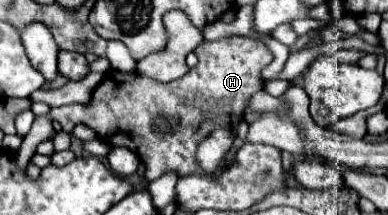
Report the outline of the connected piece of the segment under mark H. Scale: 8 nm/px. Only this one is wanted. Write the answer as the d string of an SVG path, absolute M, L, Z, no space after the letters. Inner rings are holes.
M231 35L225 39L217 39L217 41L203 41L197 49L197 65L191 67L181 79L169 81L169 83L161 83L157 79L149 79L143 73L131 71L131 73L123 73L123 71L107 71L103 81L95 87L95 91L91 93L89 103L75 103L75 105L61 105L51 109L49 117L51 119L59 119L61 127L71 133L73 127L77 123L85 123L89 125L101 141L105 141L111 147L127 147L133 153L137 153L137 157L145 163L145 179L147 181L155 181L165 173L177 173L177 177L185 177L185 175L207 175L207 177L221 177L221 173L227 167L227 157L223 159L221 167L215 173L207 173L199 161L197 161L197 147L215 131L215 129L227 129L233 137L237 131L237 125L243 121L245 109L249 107L249 99L263 89L263 77L261 71L273 61L271 51L255 39L249 37L239 37L239 35ZM155 119L165 119L169 123L169 131L161 131L155 125Z

